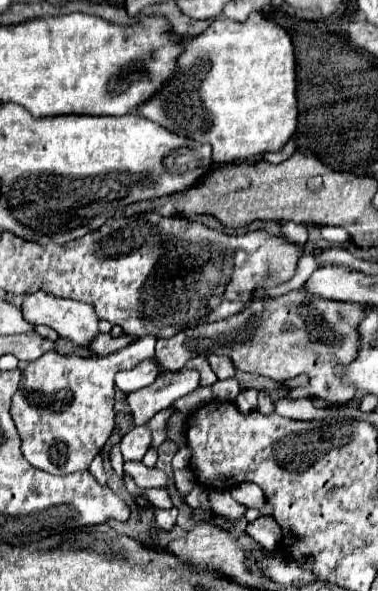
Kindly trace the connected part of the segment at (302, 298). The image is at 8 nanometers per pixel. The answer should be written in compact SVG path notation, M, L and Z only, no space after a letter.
M303 289L291 291L275 301L253 299L249 307L237 315L201 325L199 329L185 329L171 339L159 339L155 357L165 369L173 371L181 369L189 359L199 355L229 355L239 371L257 373L279 383L305 373L309 375L309 385L291 388L287 398L295 400L315 395L331 405L345 405L353 399L355 391L339 383L333 367L335 363L349 363L355 357L355 335L351 335L351 329L343 323L343 315L347 315L349 323L359 323L359 305L327 301L307 295Z

